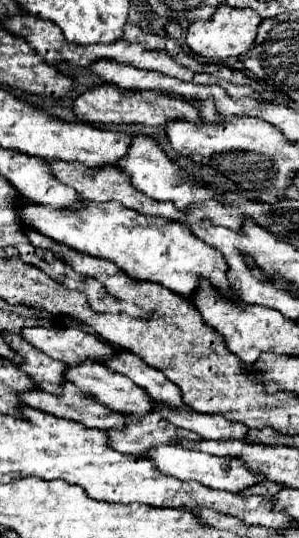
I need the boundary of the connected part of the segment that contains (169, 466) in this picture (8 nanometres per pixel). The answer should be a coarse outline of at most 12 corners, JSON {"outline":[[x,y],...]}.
{"outline":[[172,444],[144,454],[160,472],[240,492],[262,480],[242,460]]}

